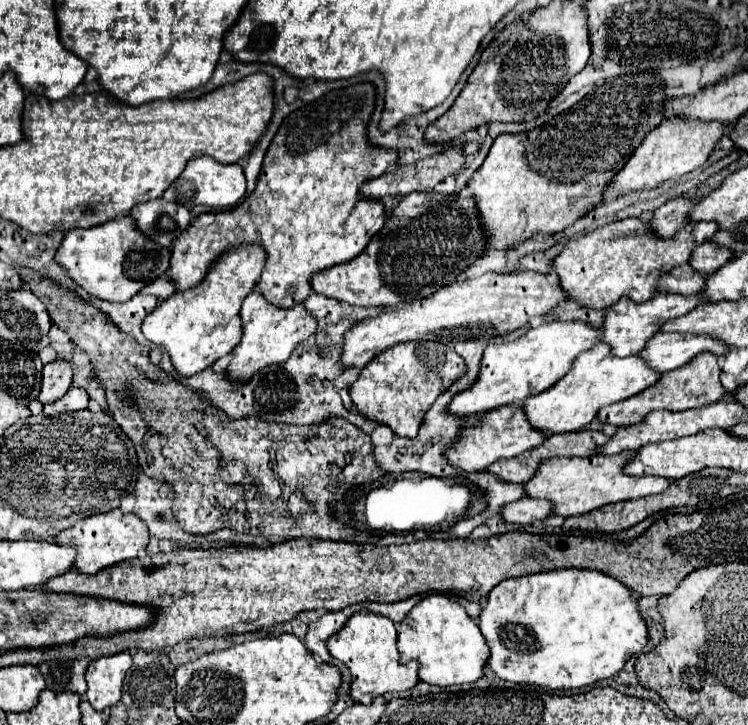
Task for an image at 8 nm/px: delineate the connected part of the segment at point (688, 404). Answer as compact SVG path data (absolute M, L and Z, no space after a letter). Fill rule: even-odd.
M701 352L685 366L663 374L653 386L643 390L643 394L635 394L635 398L627 398L627 402L617 402L615 406L605 406L599 410L599 420L609 422L611 426L633 426L653 410L689 410L713 404L725 394L719 374L721 370L717 366L717 356L711 352Z

